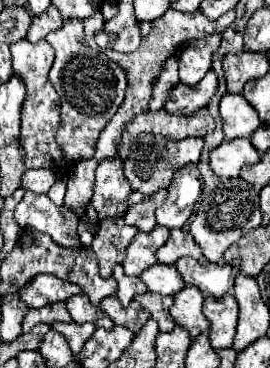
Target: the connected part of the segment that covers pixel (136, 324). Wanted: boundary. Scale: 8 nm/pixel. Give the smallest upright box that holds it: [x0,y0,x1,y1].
[99,297,149,333]

